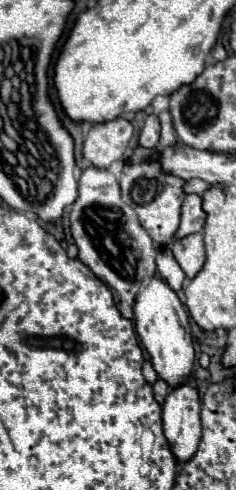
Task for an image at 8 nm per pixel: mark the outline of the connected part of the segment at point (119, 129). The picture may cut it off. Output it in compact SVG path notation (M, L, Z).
M126 118L92 124L84 140L84 156L96 168L108 168L116 160L124 160L128 142L132 138L132 124Z

